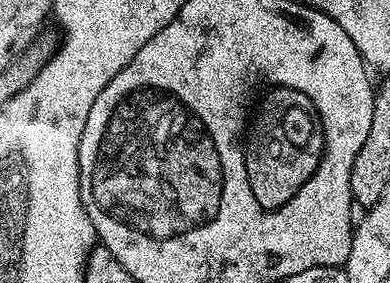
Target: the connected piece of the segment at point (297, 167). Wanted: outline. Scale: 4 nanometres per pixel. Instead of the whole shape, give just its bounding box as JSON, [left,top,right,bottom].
[244,86,323,210]

